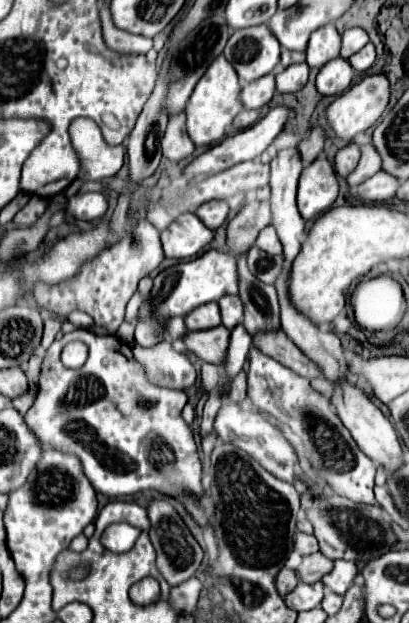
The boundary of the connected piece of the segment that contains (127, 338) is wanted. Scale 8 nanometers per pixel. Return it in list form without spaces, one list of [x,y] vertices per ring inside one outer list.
[[[124,321],[117,330],[117,337],[119,337],[119,339],[123,339],[123,342],[127,343],[129,346],[133,346],[134,330],[134,324]]]

